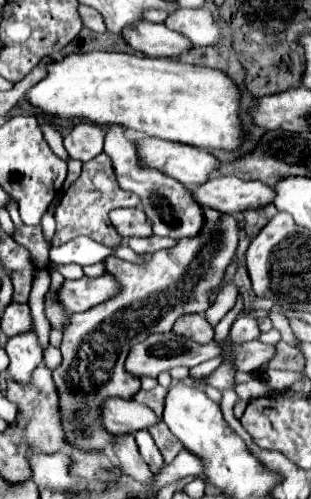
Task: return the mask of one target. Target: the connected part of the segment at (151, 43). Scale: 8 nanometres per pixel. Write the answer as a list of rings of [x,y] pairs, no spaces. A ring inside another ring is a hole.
[[[146,20],[126,28],[124,38],[134,50],[154,58],[178,58],[192,50],[192,44],[184,34],[174,32],[164,24],[152,24]]]

